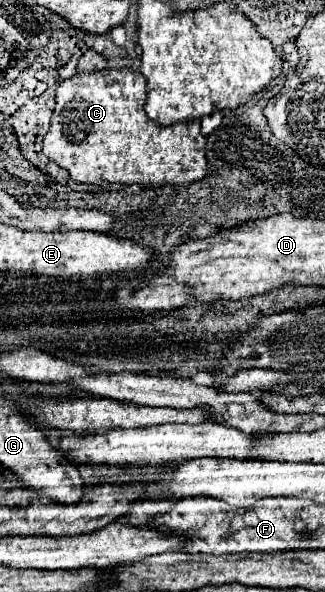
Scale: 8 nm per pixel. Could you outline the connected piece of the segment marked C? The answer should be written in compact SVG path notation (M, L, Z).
M105 69L99 73L79 73L71 79L65 79L55 89L55 111L51 119L49 133L43 141L43 153L69 171L73 181L91 183L91 185L187 185L201 181L205 177L207 161L205 161L205 137L199 131L199 121L175 123L169 127L159 127L145 115L145 99L147 99L147 81L139 71L131 69Z

